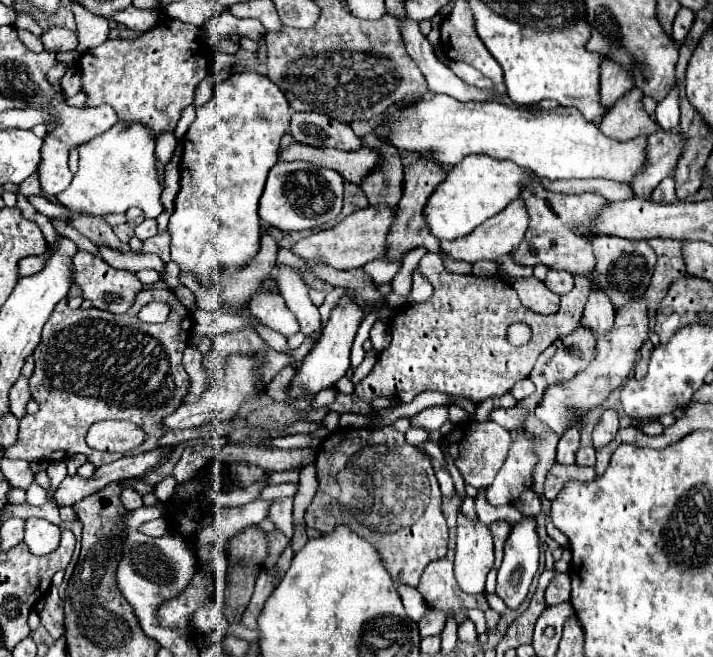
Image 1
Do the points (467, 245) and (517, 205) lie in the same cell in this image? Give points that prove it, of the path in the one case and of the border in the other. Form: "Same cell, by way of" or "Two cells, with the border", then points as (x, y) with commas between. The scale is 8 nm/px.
Same cell, by way of (494, 233)

